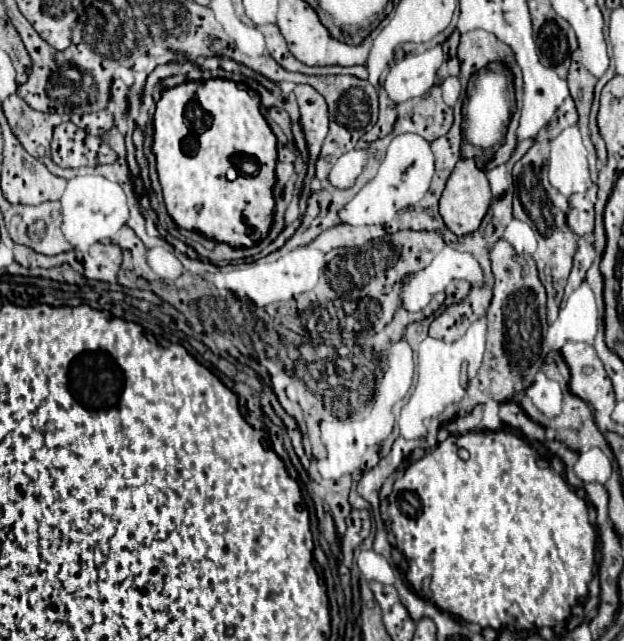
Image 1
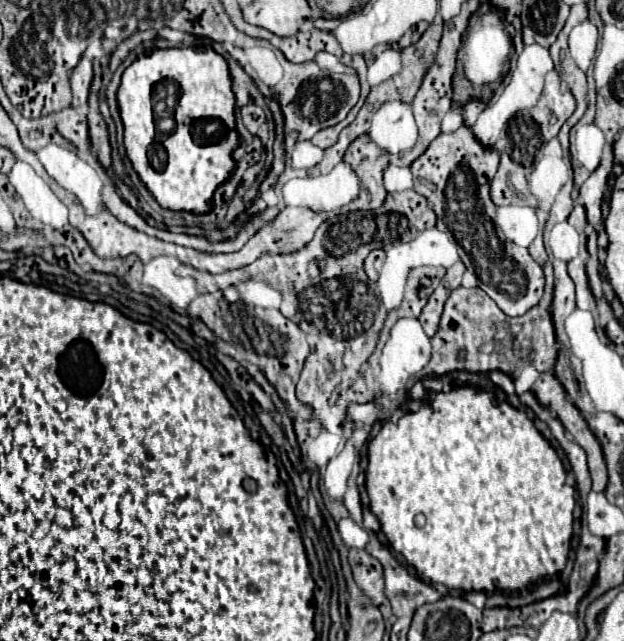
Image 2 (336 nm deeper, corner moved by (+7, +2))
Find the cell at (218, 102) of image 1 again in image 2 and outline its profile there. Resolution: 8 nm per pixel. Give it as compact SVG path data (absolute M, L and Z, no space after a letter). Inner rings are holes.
M210 46L170 48L144 54L124 70L118 88L118 106L124 122L126 156L156 202L168 210L206 214L212 208L216 188L226 184L236 170L232 154L240 144L234 116L236 96L232 94L232 76L228 74L226 60Z

